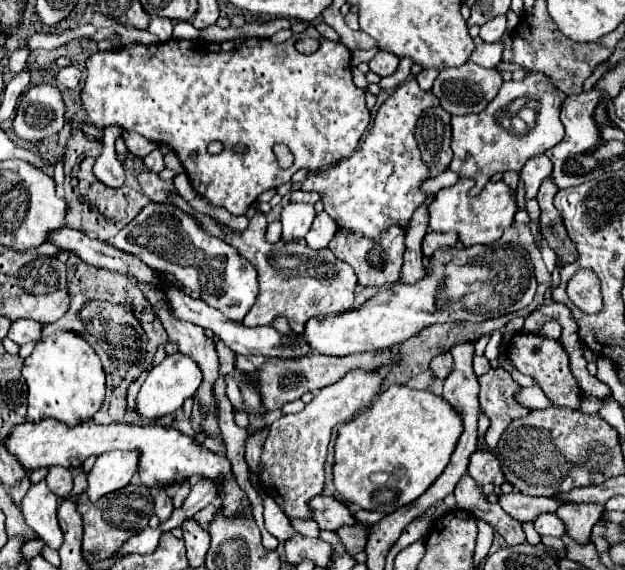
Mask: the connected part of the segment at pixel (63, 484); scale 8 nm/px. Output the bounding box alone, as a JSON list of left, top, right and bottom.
[46,466,72,498]

